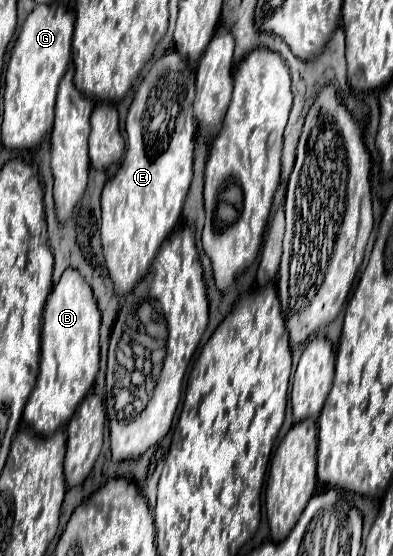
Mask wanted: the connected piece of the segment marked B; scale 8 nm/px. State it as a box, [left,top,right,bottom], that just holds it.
[24,268,100,436]

